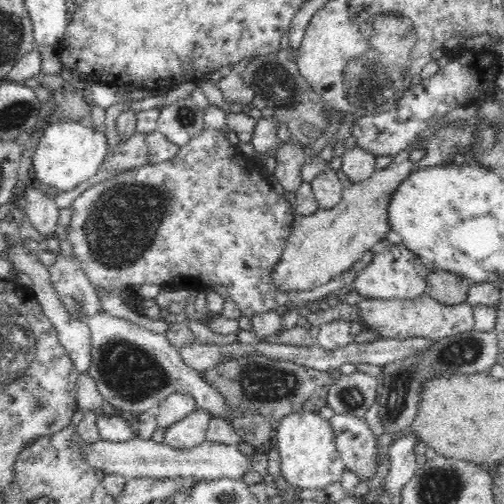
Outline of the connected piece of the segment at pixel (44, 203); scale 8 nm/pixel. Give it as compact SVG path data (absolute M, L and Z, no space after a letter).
M34 181L26 184L24 200L26 219L33 228L45 239L54 236L60 210L56 202L35 186Z

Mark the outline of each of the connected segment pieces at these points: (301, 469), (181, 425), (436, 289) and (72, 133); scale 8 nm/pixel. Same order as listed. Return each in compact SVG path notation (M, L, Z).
M302 411L285 416L276 434L280 455L280 471L288 483L300 488L322 490L342 480L345 464L336 446L336 433L330 420L313 411Z
M202 408L194 410L186 418L167 428L164 442L178 450L190 450L190 448L202 446L206 442L210 418L207 410Z
M431 270L425 293L441 303L455 305L467 300L469 286L470 282L464 277L446 271Z
M58 120L44 127L43 131L44 135L38 140L32 158L31 175L34 181L52 190L68 192L102 170L109 148L108 138L102 129L96 132L87 121Z

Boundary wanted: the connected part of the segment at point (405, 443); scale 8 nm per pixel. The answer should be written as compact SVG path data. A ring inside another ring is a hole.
M409 432L394 438L388 448L391 458L390 470L381 482L382 488L386 490L386 496L394 498L412 478L413 472L418 466L413 450L416 448L416 444L422 441L418 433Z

